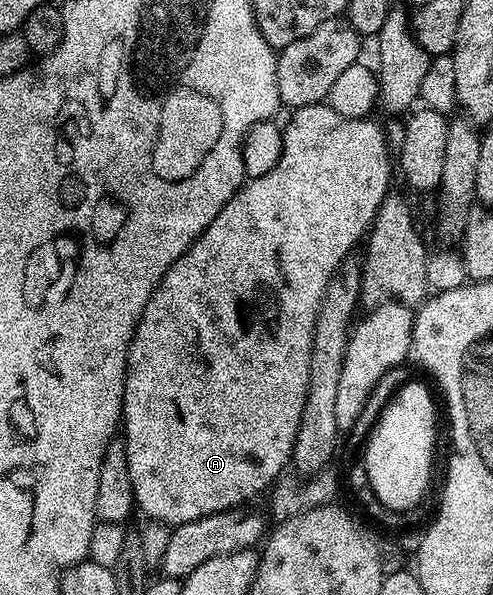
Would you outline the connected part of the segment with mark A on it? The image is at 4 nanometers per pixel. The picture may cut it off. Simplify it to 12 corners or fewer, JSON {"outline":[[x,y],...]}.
{"outline":[[283,126],[128,345],[136,509],[175,527],[289,468],[314,323],[389,138]]}

